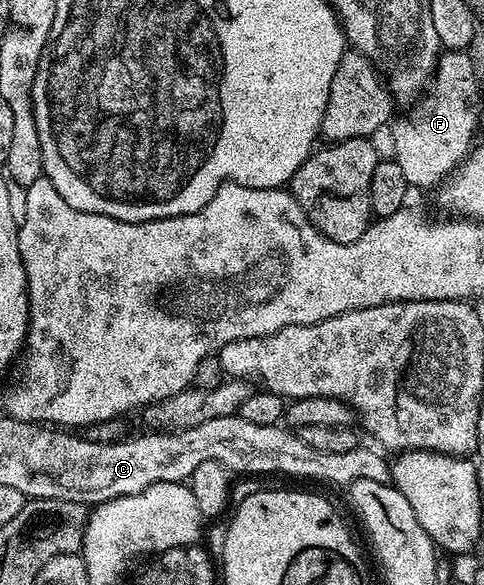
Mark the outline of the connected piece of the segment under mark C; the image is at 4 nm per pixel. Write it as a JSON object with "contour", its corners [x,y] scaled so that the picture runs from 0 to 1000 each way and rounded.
{"contour":[[[490,708],[430,716],[409,728],[353,738],[308,738],[240,759],[223,759],[231,756],[215,752],[196,759],[190,752],[163,752],[157,745],[110,742],[103,747],[105,817],[118,829],[122,853],[180,858],[190,865],[238,850],[289,843],[302,831],[335,822],[386,822],[419,788],[434,786],[452,786],[473,805],[492,807],[488,810],[541,814],[545,807],[579,802],[603,814],[694,831],[694,814],[678,814],[678,807],[653,807],[653,800],[645,800],[647,762],[636,769],[636,779],[595,779],[595,773],[579,773],[579,766],[570,766],[570,752],[562,752],[562,738],[572,730],[525,728]]]}

